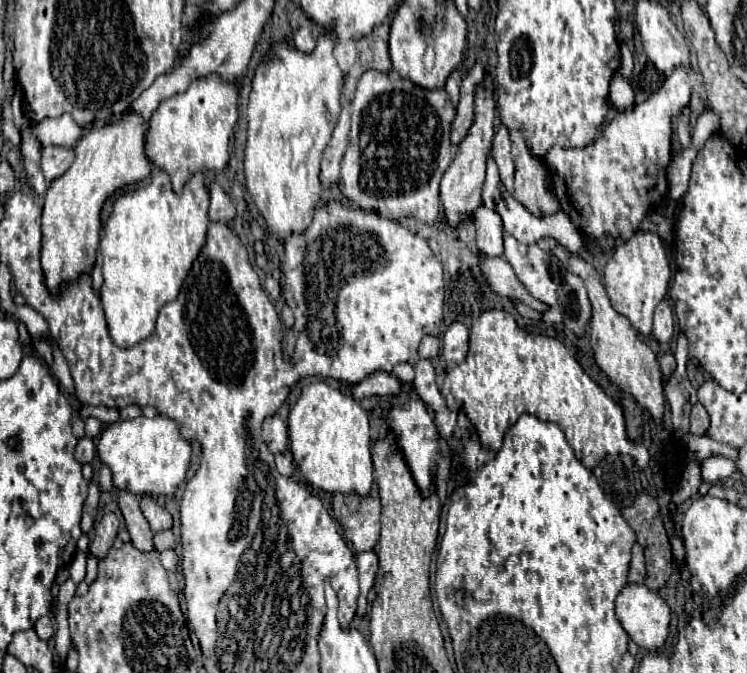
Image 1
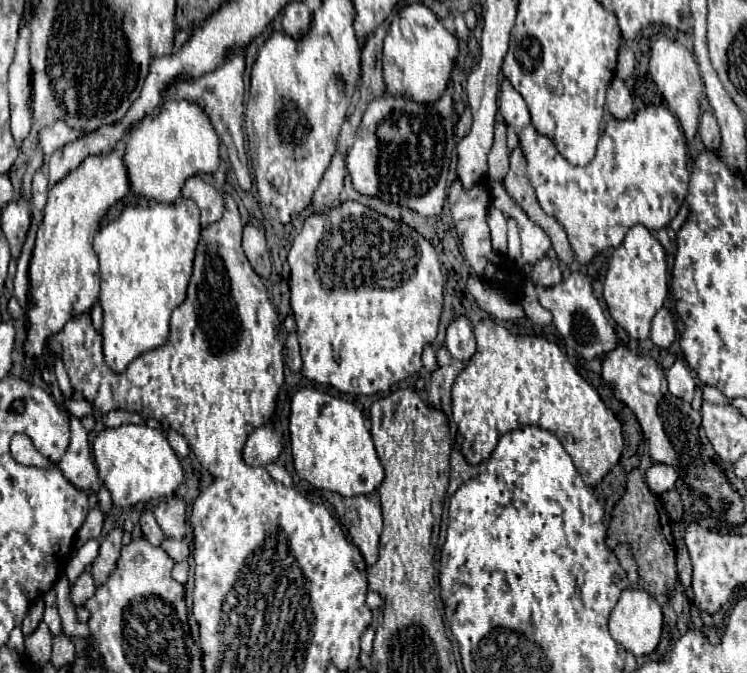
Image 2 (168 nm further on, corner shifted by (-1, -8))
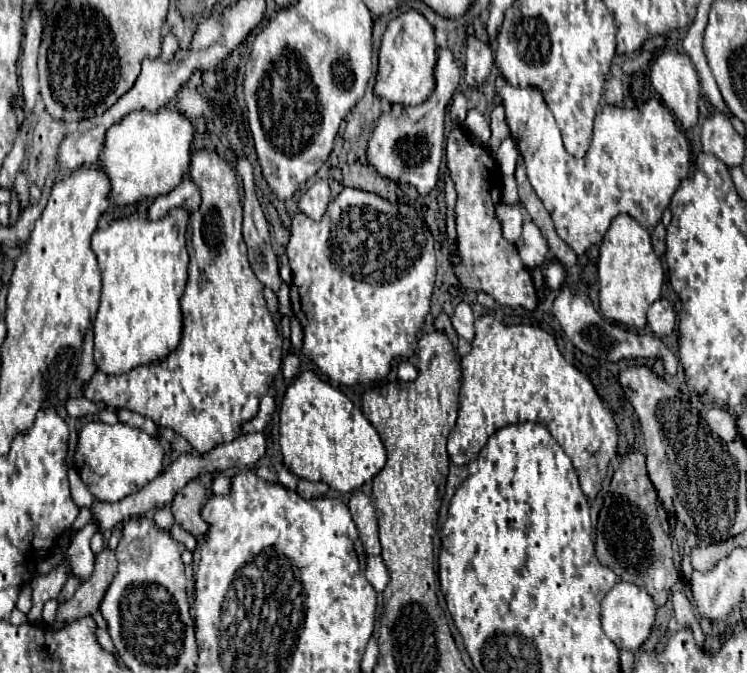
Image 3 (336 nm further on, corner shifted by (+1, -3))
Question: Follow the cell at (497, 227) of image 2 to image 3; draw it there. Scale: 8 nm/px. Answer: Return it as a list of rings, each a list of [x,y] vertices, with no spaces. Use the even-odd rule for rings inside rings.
[[[499,205],[497,209],[497,221],[501,223],[503,237],[509,243],[517,243],[521,237],[521,223],[523,223],[523,213],[519,207],[509,207],[509,205]]]

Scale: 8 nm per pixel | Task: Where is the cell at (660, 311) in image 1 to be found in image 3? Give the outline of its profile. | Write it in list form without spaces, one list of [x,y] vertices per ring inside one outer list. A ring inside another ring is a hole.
[[[659,299],[649,307],[647,325],[661,339],[665,339],[667,335],[673,333],[673,329],[675,329],[675,311],[669,305],[667,299]]]

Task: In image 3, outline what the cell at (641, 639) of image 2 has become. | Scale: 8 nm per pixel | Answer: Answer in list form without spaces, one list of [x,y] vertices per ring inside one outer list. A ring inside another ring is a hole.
[[[621,581],[607,593],[607,597],[601,603],[601,625],[603,625],[605,635],[619,649],[637,651],[651,635],[651,627],[653,627],[653,621],[655,621],[655,611],[657,611],[657,607],[655,607],[651,595],[645,589],[641,589],[633,583]]]

